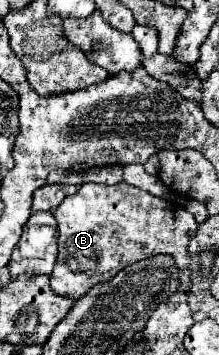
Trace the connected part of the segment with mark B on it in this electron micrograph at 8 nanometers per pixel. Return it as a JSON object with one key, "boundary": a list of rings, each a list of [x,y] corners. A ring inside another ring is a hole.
{"boundary":[[[127,182],[115,186],[83,184],[53,214],[59,222],[59,258],[51,274],[51,288],[61,296],[79,300],[93,286],[111,280],[125,266],[157,254],[175,258],[175,266],[181,270],[181,284],[187,284],[191,278],[187,244],[195,236],[197,222],[189,212],[163,198],[151,196]]]}

